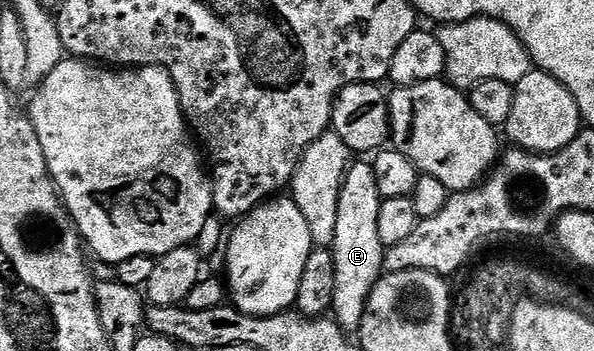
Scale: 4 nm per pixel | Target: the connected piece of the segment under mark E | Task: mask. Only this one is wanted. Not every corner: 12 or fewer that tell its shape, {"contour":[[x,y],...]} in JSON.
{"contour":[[350,162],[335,213],[331,315],[360,332],[385,270],[372,162]]}

